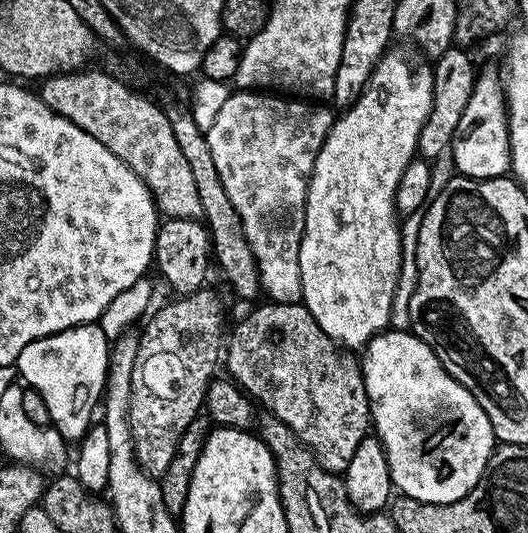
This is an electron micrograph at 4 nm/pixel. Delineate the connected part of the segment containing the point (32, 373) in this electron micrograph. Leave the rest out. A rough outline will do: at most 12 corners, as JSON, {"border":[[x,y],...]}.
{"border":[[98,324],[37,338],[21,381],[52,426],[81,440],[106,388],[111,343]]}

